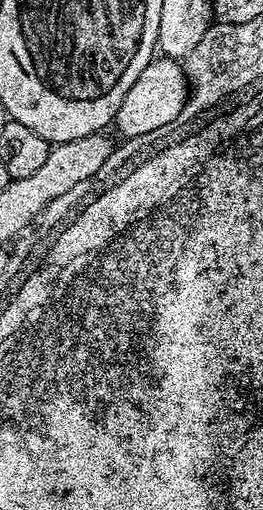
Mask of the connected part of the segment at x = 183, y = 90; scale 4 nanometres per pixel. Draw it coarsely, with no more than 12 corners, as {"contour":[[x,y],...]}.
{"contour":[[153,57],[114,119],[121,139],[179,118],[190,79],[175,58]]}

